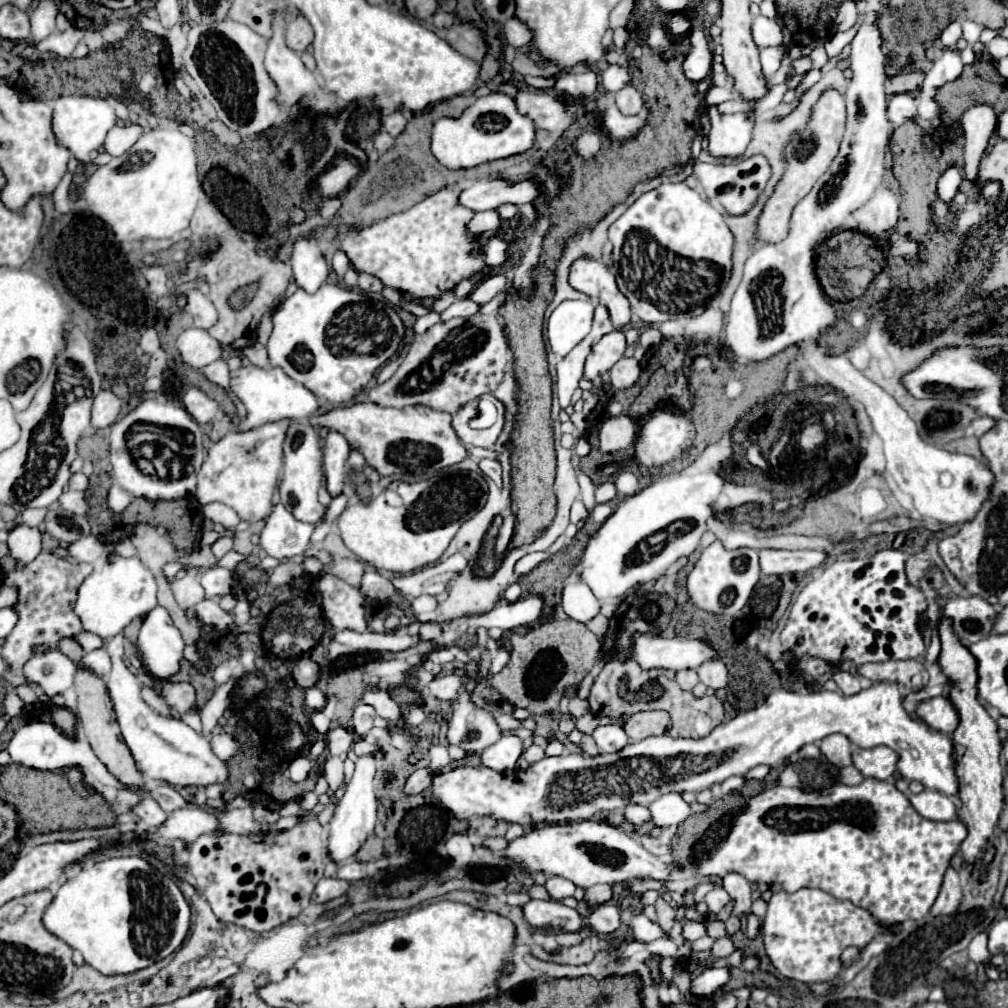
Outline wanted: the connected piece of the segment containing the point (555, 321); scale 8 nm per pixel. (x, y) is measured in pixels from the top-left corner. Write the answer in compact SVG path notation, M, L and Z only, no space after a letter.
M563 300L547 322L547 338L557 356L567 356L591 330L593 304L589 300Z

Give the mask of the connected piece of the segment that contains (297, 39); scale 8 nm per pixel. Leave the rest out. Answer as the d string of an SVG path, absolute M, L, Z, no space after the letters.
M301 14L287 22L287 34L285 36L287 36L287 46L297 50L297 52L303 52L313 42L311 24Z

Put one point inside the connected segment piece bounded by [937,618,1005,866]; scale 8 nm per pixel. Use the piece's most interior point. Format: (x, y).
(976, 747)

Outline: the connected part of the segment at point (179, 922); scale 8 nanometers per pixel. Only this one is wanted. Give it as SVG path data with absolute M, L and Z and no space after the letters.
M141 856L109 858L93 864L91 870L79 872L75 878L67 880L59 888L57 896L43 914L45 928L57 938L65 940L73 950L79 950L85 962L105 976L133 974L167 958L183 944L189 932L189 920L191 920L189 902L183 898L173 878L169 880L169 876L165 876L165 892L163 892L163 874Z

